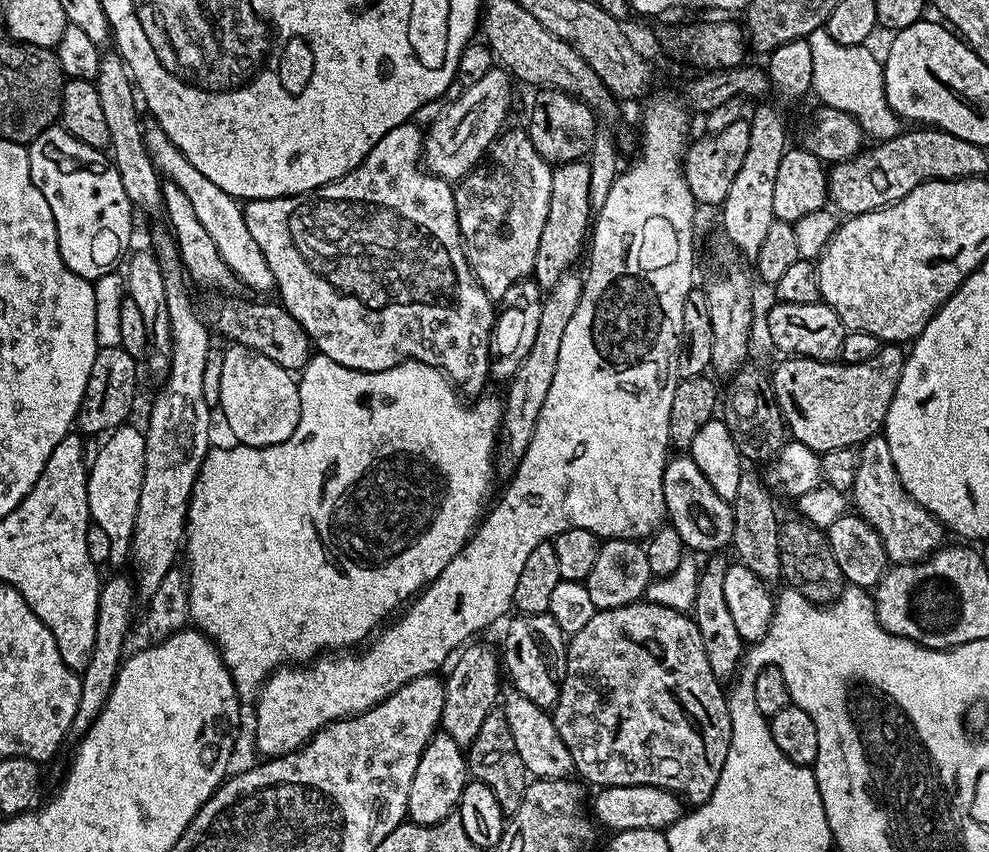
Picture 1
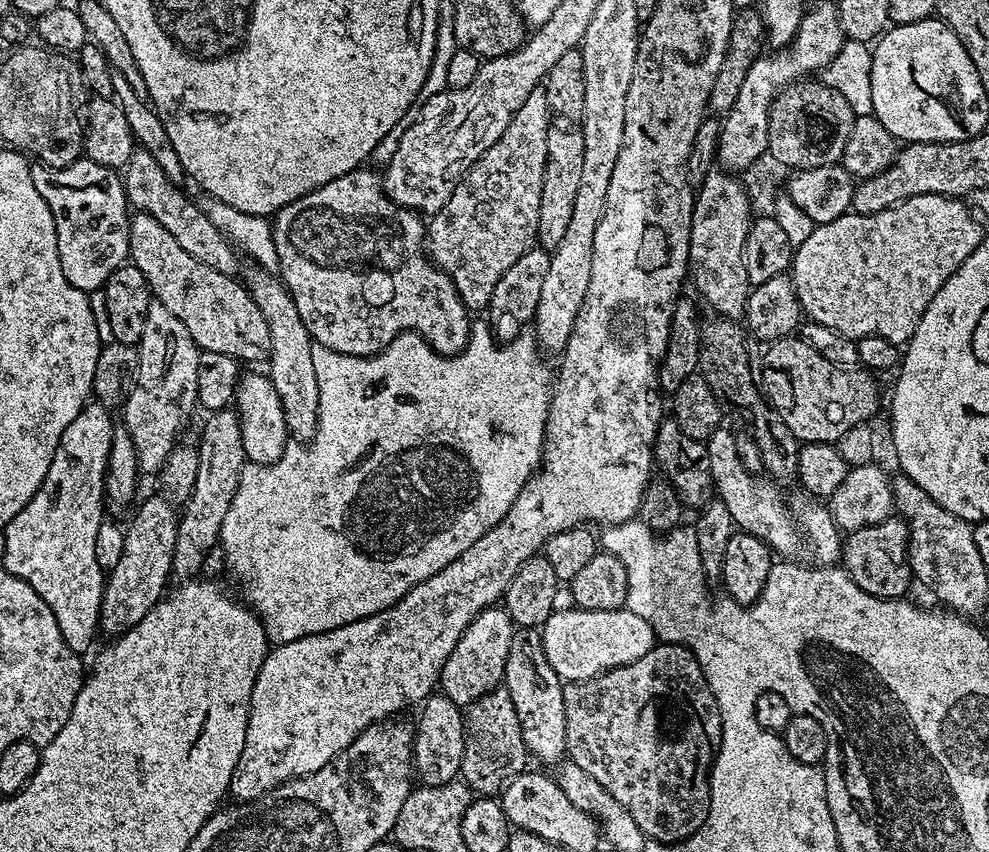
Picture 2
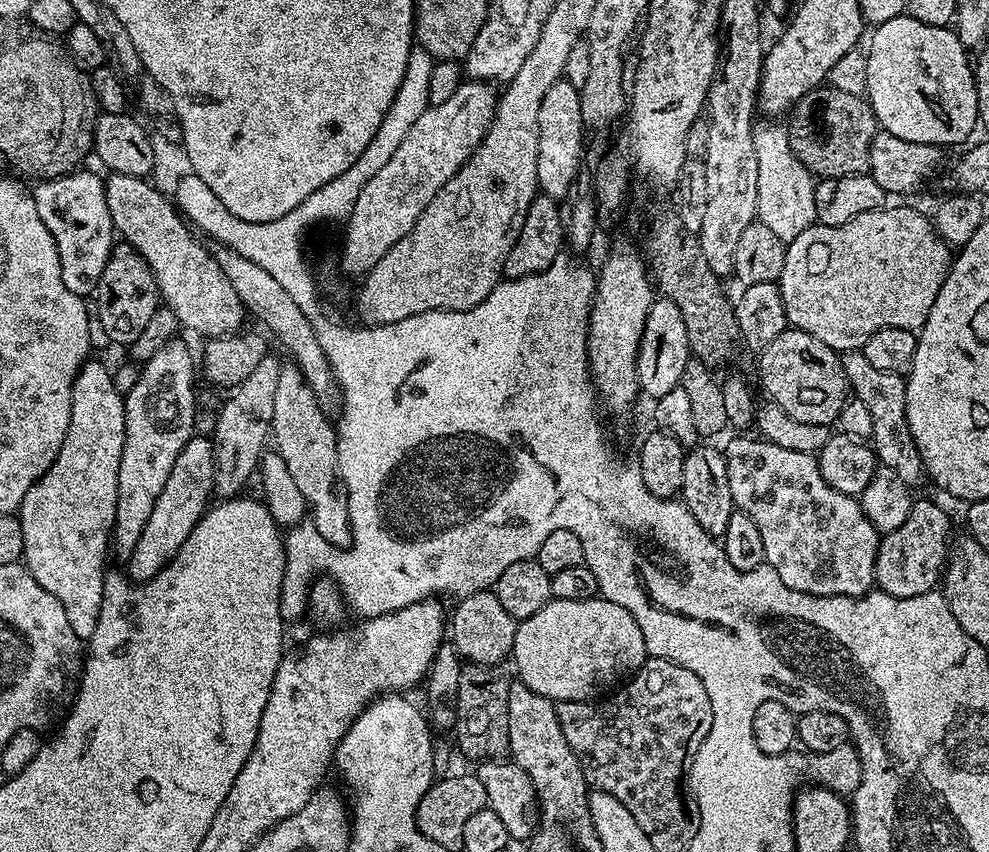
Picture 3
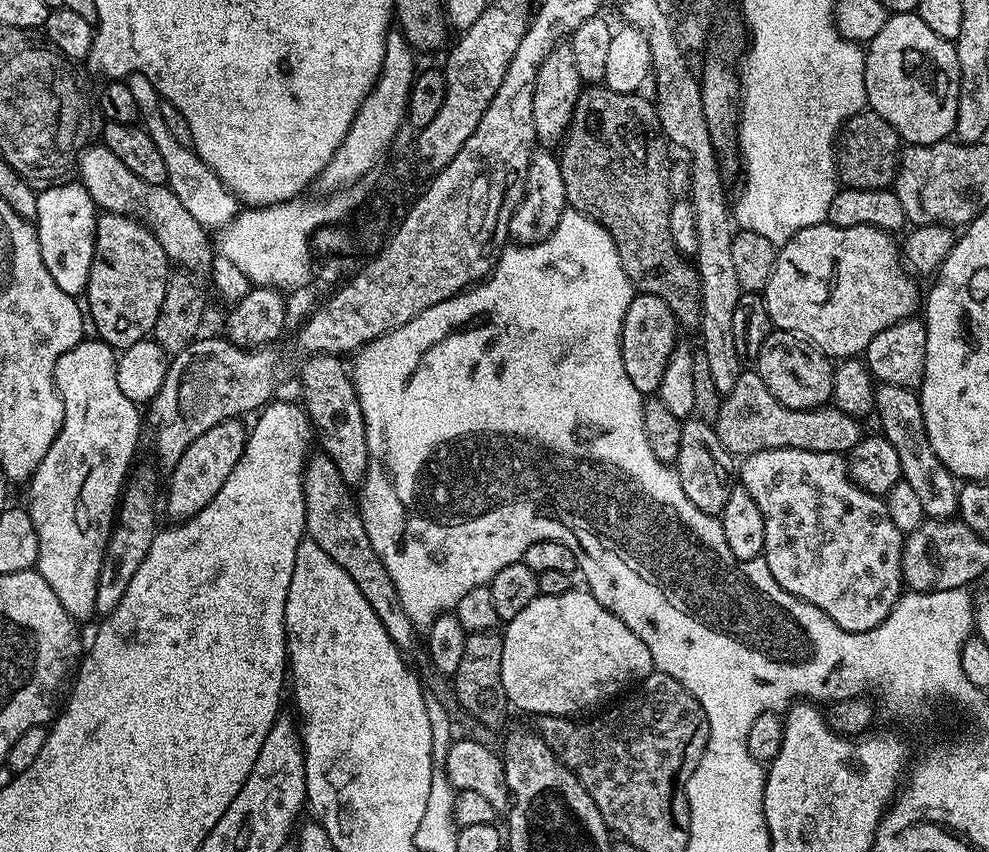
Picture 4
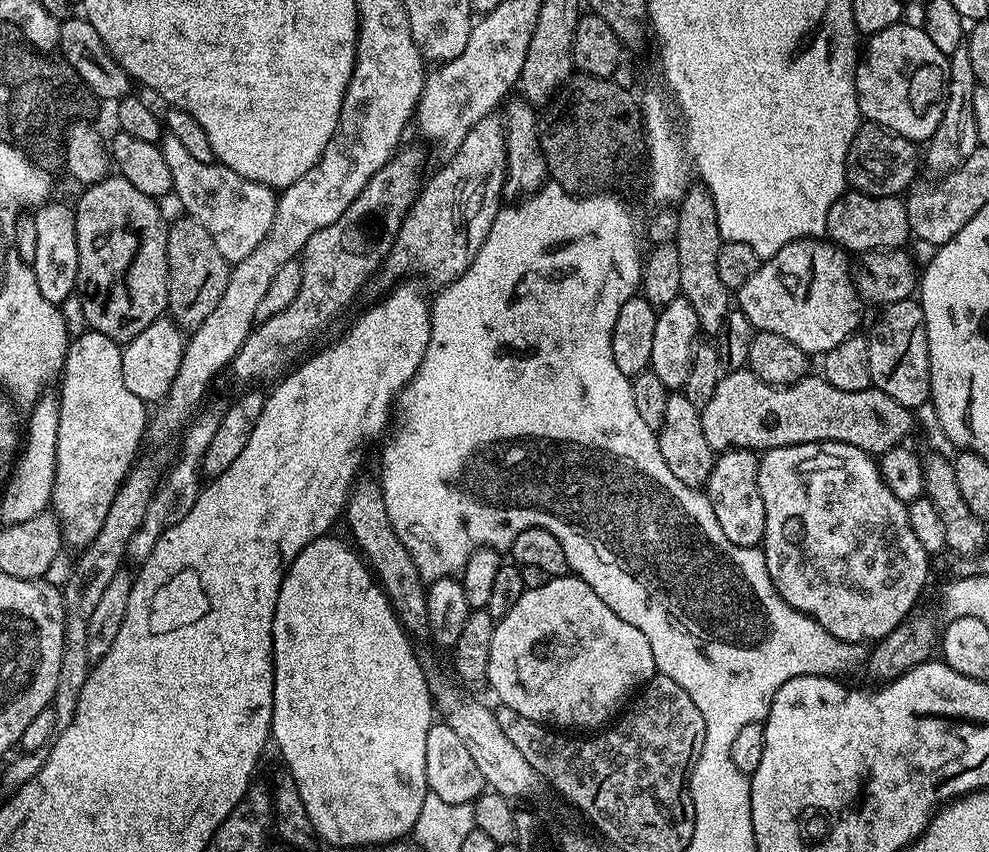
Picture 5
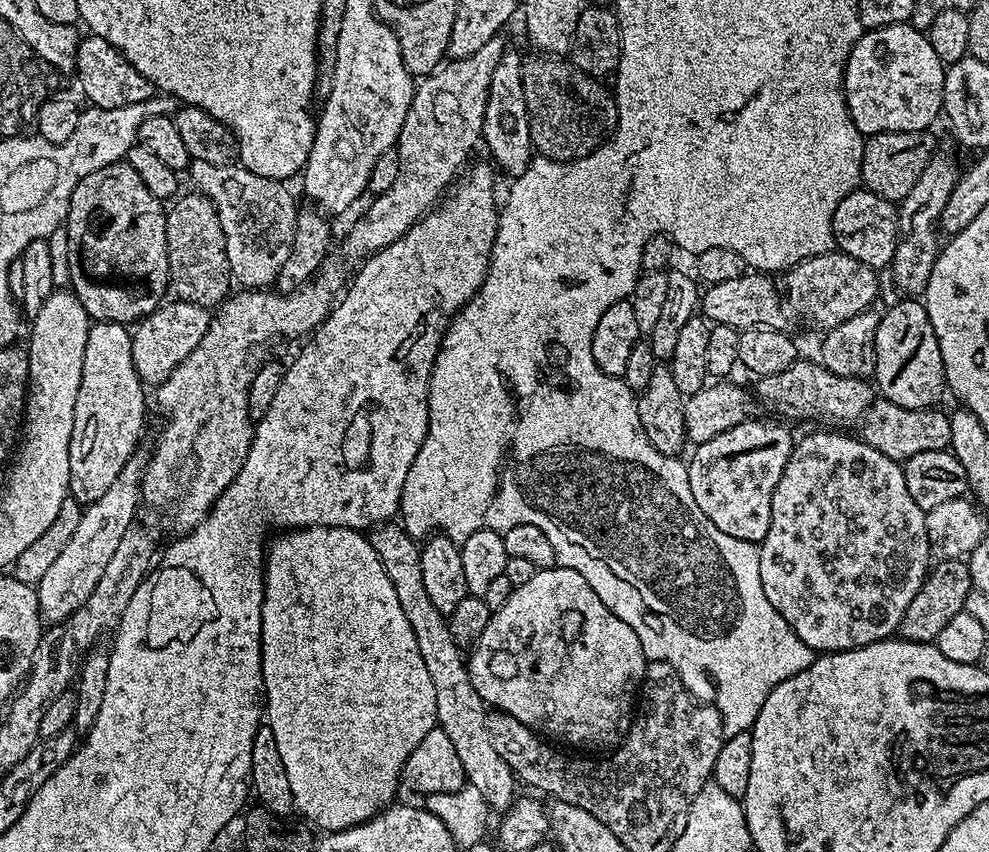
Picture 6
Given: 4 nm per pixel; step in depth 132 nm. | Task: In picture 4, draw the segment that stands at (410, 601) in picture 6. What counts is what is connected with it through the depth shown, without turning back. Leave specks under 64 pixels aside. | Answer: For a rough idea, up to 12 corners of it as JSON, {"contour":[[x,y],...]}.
{"contour":[[309,355],[302,406],[349,486],[368,469],[366,426],[339,356]]}

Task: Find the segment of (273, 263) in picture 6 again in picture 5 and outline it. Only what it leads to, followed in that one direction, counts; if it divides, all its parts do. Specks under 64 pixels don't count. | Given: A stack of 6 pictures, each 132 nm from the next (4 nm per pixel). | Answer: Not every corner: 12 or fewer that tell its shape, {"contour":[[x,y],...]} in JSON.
{"contour":[[173,135],[160,145],[173,195],[224,260],[269,233],[277,193]]}

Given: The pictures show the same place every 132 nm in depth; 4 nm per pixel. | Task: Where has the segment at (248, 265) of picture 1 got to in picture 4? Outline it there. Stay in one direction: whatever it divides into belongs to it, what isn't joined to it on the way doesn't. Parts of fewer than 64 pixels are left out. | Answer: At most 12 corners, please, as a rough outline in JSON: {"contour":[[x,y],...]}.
{"contour":[[329,456],[304,466],[307,539],[354,578],[396,647],[416,648],[360,517]]}

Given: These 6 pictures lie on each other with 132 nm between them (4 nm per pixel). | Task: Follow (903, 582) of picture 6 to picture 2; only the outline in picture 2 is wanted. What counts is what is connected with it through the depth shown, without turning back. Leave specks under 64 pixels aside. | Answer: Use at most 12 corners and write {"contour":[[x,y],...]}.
{"contour":[[736,432],[708,435],[715,495],[736,528],[777,557],[832,566],[842,533],[808,502],[796,520],[779,487],[756,484]]}

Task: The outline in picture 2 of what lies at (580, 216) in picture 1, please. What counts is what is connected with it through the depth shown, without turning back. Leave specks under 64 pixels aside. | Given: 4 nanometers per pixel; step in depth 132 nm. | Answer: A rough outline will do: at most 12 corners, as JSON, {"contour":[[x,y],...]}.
{"contour":[[556,118],[546,134],[546,170],[536,238],[562,242],[586,155],[584,132]]}

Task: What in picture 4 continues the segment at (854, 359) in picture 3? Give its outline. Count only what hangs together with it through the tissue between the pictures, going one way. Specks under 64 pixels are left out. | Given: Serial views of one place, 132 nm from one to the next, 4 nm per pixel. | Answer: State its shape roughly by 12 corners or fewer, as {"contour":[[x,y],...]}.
{"contour":[[912,388],[875,389],[879,431],[925,517],[957,515],[957,477],[934,454]]}

